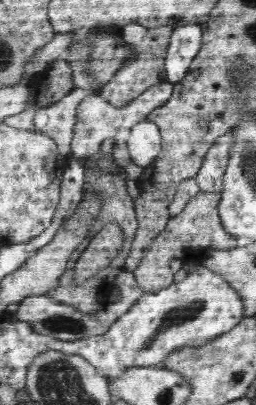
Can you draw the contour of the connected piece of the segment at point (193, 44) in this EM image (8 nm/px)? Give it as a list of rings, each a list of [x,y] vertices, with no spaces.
[[[180,23],[173,29],[165,59],[168,82],[175,84],[189,72],[190,64],[203,43],[202,33],[200,24]]]

